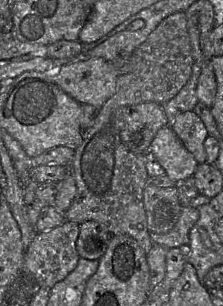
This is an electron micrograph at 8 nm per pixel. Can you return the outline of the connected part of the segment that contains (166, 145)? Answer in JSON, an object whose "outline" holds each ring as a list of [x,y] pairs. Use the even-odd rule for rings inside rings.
{"outline":[[[164,126],[157,131],[148,152],[165,170],[166,175],[176,183],[193,176],[198,165],[171,126]]]}

